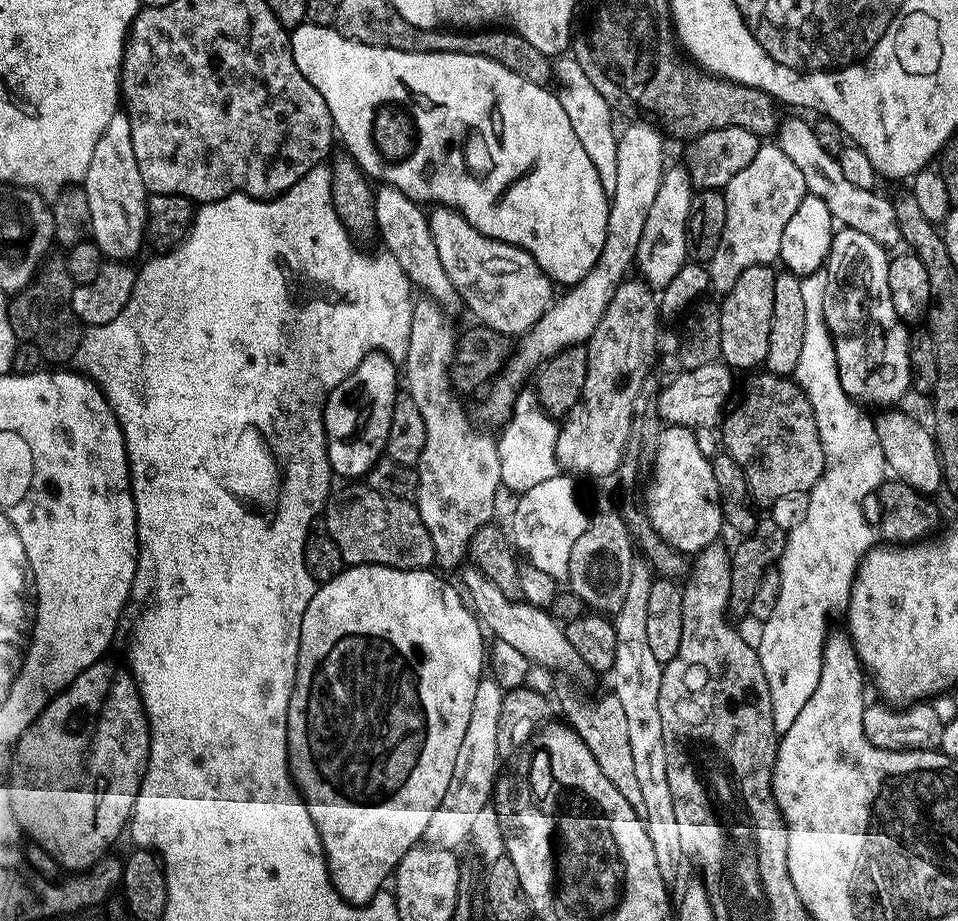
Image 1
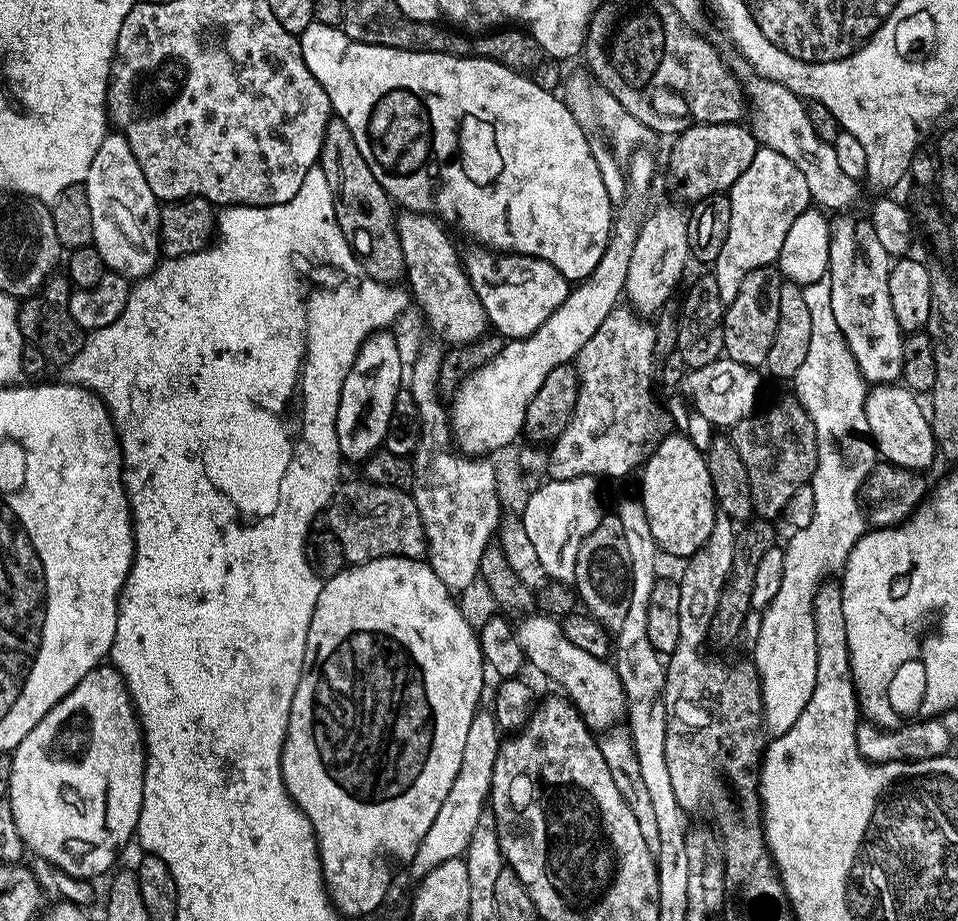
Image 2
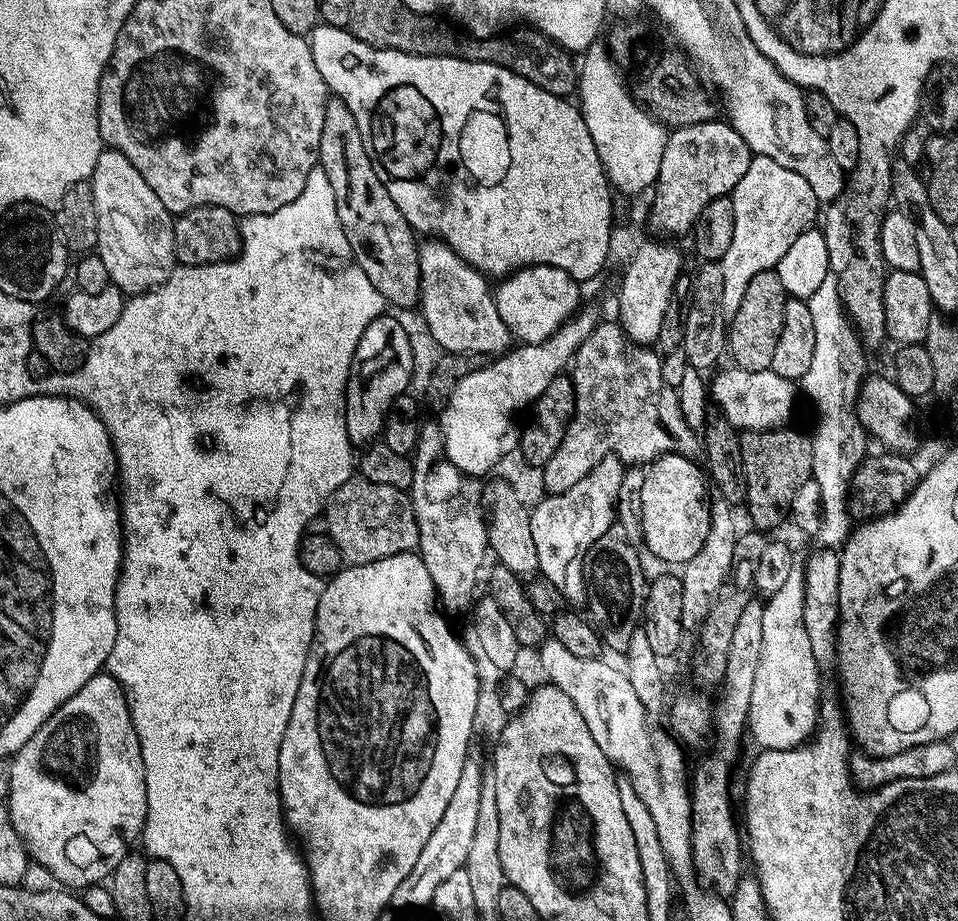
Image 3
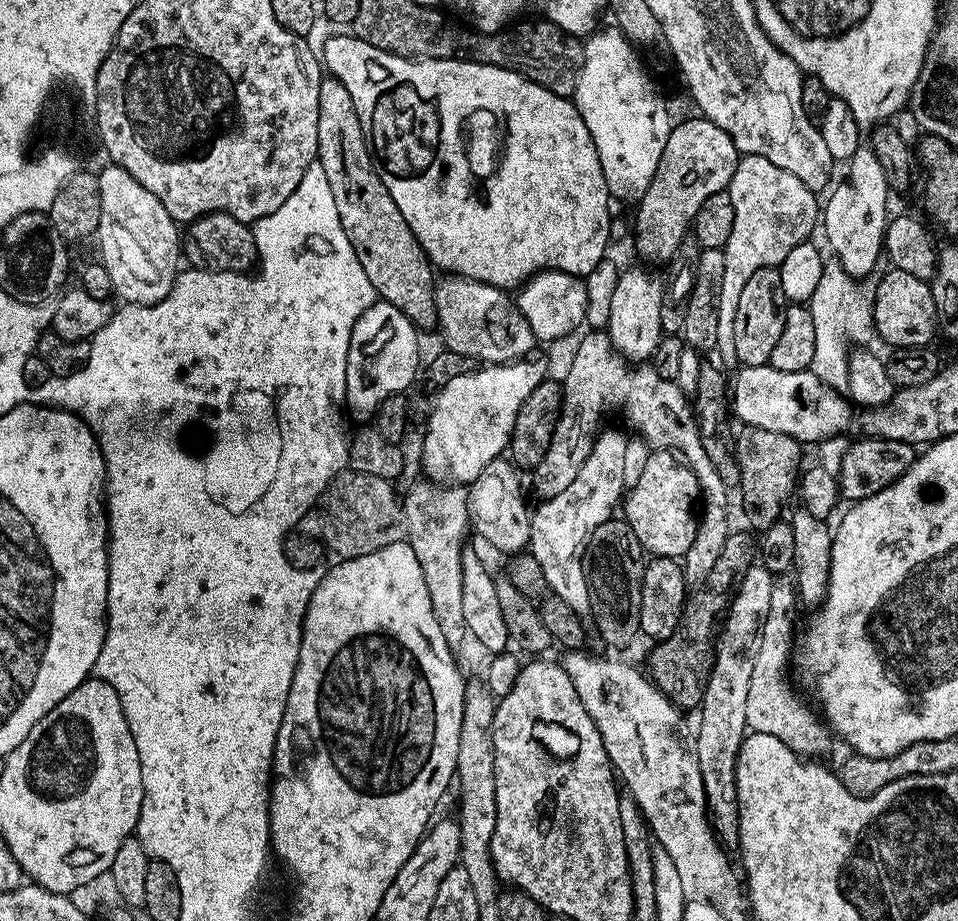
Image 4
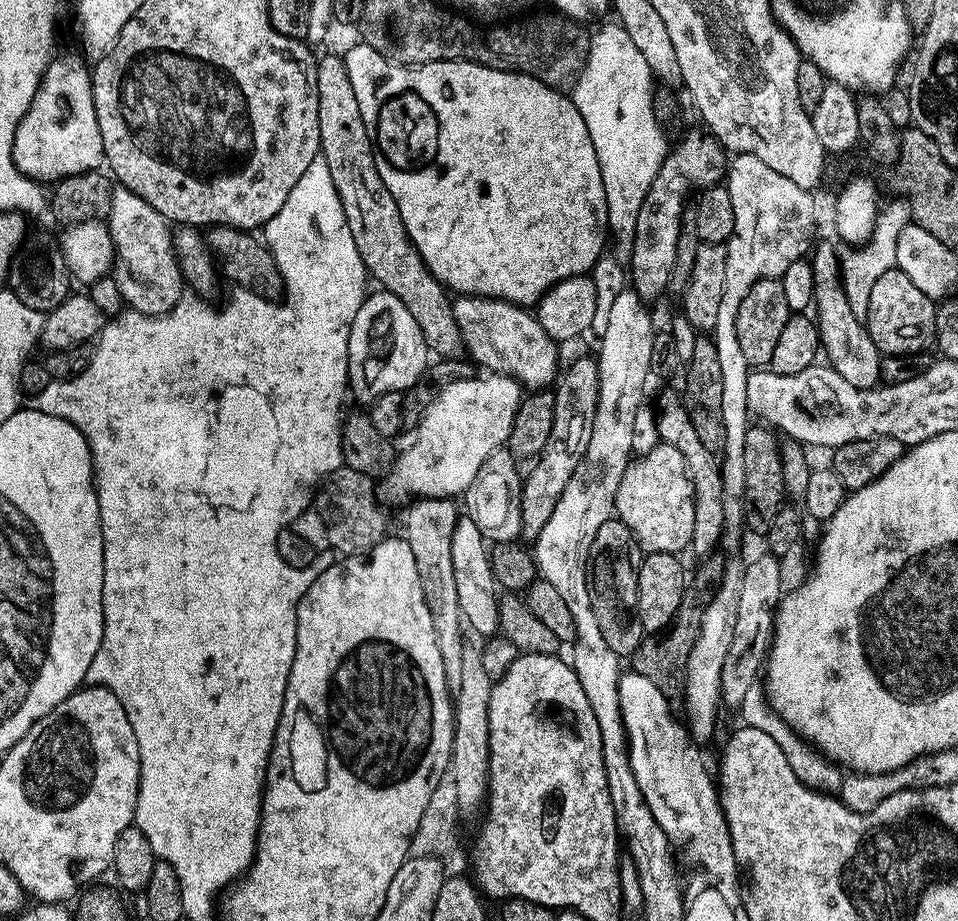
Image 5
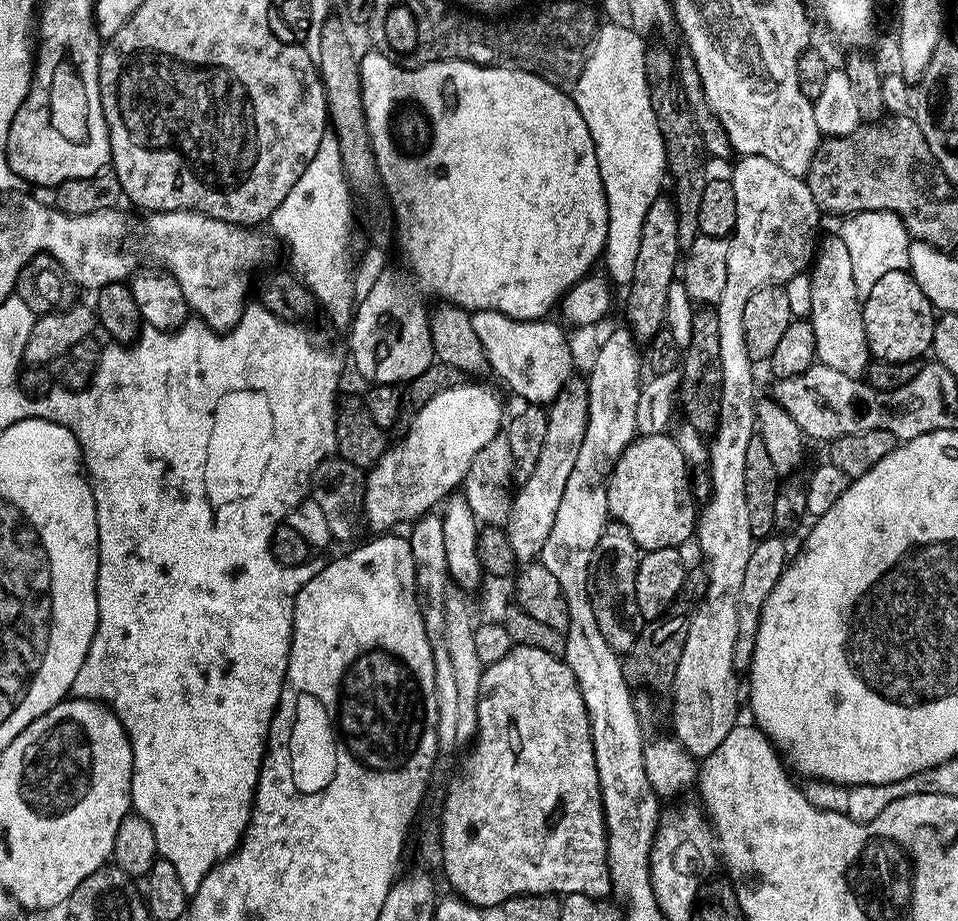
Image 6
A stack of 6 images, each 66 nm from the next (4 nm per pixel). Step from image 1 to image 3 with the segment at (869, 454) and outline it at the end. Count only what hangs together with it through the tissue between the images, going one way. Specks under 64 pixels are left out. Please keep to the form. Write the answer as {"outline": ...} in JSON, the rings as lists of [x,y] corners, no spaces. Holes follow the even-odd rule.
{"outline":[[[808,304],[810,306],[810,315],[816,316],[816,325],[814,326],[814,358],[810,358],[810,370],[806,370],[802,381],[802,392],[812,399],[812,404],[816,407],[816,412],[820,415],[820,421],[816,424],[816,433],[811,433],[812,441],[812,475],[820,487],[820,502],[822,511],[820,513],[820,526],[815,529],[814,536],[817,536],[819,543],[824,546],[840,546],[848,539],[853,527],[854,521],[848,517],[850,513],[850,481],[852,471],[860,465],[866,453],[869,451],[870,437],[864,431],[863,424],[856,417],[854,411],[856,406],[856,397],[860,395],[860,386],[862,377],[865,375],[864,355],[866,349],[856,331],[852,329],[848,332],[852,324],[844,328],[840,324],[840,315],[845,313],[843,304],[836,308],[836,304]],[[794,566],[786,582],[763,601],[762,646],[758,668],[754,670],[754,687],[750,689],[750,706],[746,725],[750,736],[760,746],[792,746],[800,735],[813,727],[822,703],[821,665],[816,663],[806,626],[802,622],[804,570]]]}

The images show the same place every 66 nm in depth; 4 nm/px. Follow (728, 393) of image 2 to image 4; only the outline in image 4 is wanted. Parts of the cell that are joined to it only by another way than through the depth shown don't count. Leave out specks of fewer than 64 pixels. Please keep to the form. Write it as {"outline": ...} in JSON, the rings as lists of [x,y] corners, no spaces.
{"outline":[[[767,363],[749,368],[740,366],[735,371],[736,380],[734,376],[730,384],[730,412],[737,421],[741,420],[741,425],[774,430],[808,446],[847,433],[847,428],[852,424],[853,405],[811,370],[774,370]]]}

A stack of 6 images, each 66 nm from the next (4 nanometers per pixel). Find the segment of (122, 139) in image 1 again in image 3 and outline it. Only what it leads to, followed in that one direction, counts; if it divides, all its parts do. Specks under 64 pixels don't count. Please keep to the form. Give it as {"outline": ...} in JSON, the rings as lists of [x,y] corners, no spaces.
{"outline":[[[101,151],[90,183],[94,210],[98,214],[95,251],[106,265],[109,281],[125,294],[139,294],[157,288],[177,263],[173,213],[158,202],[158,194],[146,186],[146,178],[134,170],[130,158],[121,152]]]}

